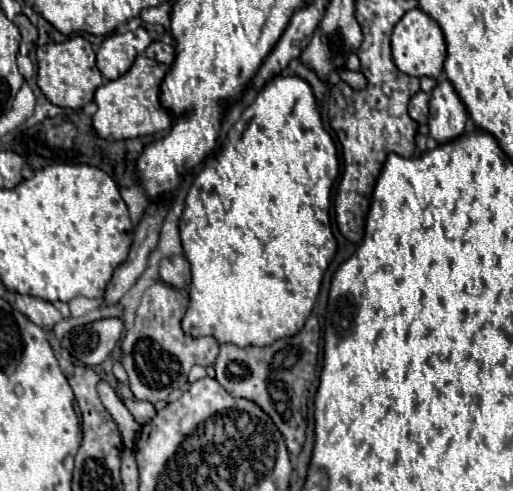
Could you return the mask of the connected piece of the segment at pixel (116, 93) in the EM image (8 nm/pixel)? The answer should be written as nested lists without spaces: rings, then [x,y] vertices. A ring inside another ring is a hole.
[[[144,55],[136,57],[134,65],[122,77],[108,81],[94,93],[98,111],[92,115],[92,129],[100,139],[132,139],[152,135],[156,131],[170,129],[172,115],[160,105],[160,81],[164,79],[168,65],[162,65]]]

